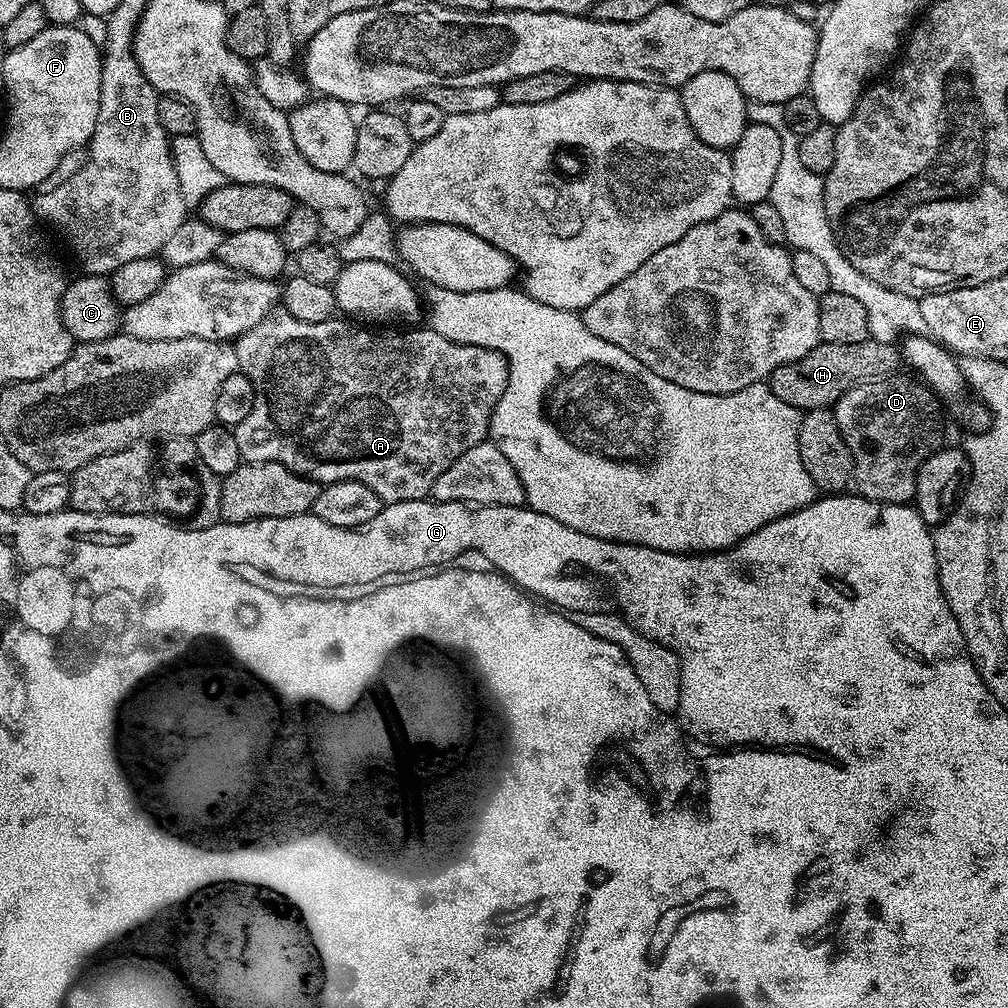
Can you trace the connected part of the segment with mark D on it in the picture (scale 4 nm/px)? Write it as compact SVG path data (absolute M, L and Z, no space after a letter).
M893 374L890 376L880 376L877 380L867 380L858 386L854 386L850 390L846 390L846 394L842 394L836 400L834 411L836 413L836 421L838 422L838 430L842 434L842 438L846 442L846 446L852 455L852 478L854 488L861 496L865 496L868 500L873 500L879 504L912 504L916 499L916 479L918 478L918 470L922 466L922 462L931 454L941 447L942 440L936 435L940 432L940 406L941 401L938 399L924 380L917 378L915 375L900 376L901 374Z

